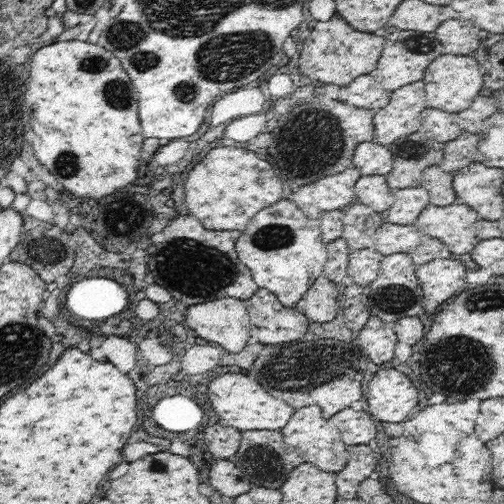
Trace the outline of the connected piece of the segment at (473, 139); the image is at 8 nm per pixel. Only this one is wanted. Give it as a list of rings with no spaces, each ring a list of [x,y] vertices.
[[[463,131],[454,140],[445,142],[442,167],[455,173],[462,167],[476,162],[480,139],[481,135]]]

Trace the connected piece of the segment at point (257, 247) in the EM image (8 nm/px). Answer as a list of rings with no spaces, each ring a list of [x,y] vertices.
[[[289,198],[260,210],[250,226],[241,231],[235,242],[238,259],[250,269],[259,289],[268,289],[286,307],[294,308],[304,293],[323,274],[329,260],[327,245],[323,241],[317,221],[308,218]]]

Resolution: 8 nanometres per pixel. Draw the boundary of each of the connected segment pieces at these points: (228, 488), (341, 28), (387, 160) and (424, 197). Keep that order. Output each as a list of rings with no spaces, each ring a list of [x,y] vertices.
[[[218,460],[210,468],[210,484],[224,496],[240,496],[251,489],[251,482],[230,462]]]
[[[334,16],[328,22],[316,24],[310,38],[304,40],[300,48],[300,70],[304,76],[315,79],[320,86],[332,83],[342,88],[357,76],[368,74],[376,68],[380,50],[384,45],[384,38],[352,30],[342,16]]]
[[[372,140],[358,144],[351,162],[352,166],[358,167],[363,175],[387,175],[392,170],[394,155],[388,147]]]
[[[424,187],[395,189],[394,204],[388,209],[389,223],[413,225],[419,214],[429,204],[429,192]]]

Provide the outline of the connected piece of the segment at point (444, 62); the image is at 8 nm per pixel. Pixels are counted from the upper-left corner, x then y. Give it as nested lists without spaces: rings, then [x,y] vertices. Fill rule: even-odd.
[[[442,53],[437,56],[426,69],[425,96],[428,107],[438,108],[449,113],[458,113],[470,105],[480,95],[483,86],[483,76],[479,61],[473,56]]]

